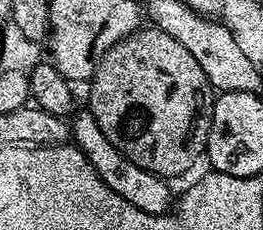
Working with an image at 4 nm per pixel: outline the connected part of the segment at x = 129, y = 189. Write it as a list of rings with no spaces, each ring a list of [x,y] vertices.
[[[87,111],[78,113],[70,121],[71,140],[76,148],[82,151],[82,155],[90,163],[90,167],[94,167],[94,171],[102,179],[102,183],[106,183],[106,187],[110,187],[110,191],[122,195],[122,199],[126,199],[126,203],[138,207],[138,211],[168,213],[174,201],[174,193],[169,182],[158,176],[157,173],[151,173],[130,163],[130,159],[121,155],[114,147],[114,143],[110,143],[110,139],[106,139],[106,135],[102,135],[102,127],[98,127],[92,113]]]

